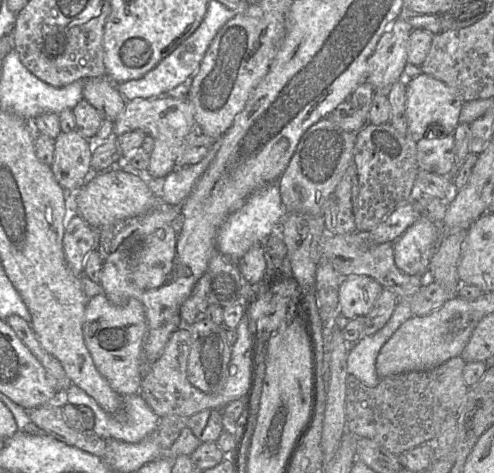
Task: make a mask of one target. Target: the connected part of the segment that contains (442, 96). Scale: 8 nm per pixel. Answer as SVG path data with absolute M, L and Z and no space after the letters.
M422 73L407 80L406 115L409 135L415 141L424 136L445 137L452 135L460 124L459 114L464 102L453 89L427 74Z

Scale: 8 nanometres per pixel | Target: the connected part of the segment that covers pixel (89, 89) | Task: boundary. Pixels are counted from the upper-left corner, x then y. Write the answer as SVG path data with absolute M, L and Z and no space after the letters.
M107 76L87 79L83 86L83 97L99 111L103 116L103 119L108 119L110 121L115 121L118 118L123 112L127 102L119 93L115 83L113 83Z

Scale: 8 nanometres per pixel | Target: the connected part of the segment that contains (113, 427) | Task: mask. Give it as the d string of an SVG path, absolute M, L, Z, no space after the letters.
M71 384L62 395L59 395L57 401L60 402L60 406L64 403L69 403L74 406L86 406L90 408L94 415L92 432L98 437L104 440L118 440L131 444L138 443L156 429L160 418L152 411L139 393L122 397L123 401L116 415L105 412L93 398L74 384Z

